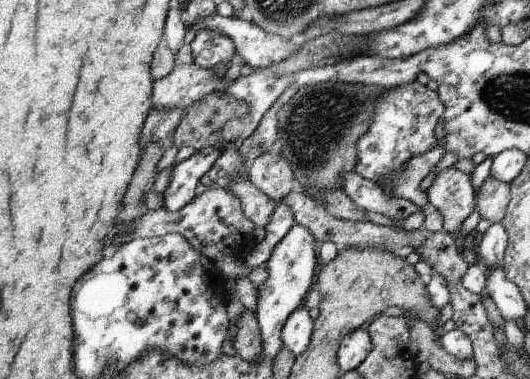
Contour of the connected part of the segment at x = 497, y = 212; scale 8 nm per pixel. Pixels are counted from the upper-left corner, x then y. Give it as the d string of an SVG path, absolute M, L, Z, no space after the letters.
M488 177L478 189L478 211L482 219L490 223L498 223L504 219L511 200L509 183Z

